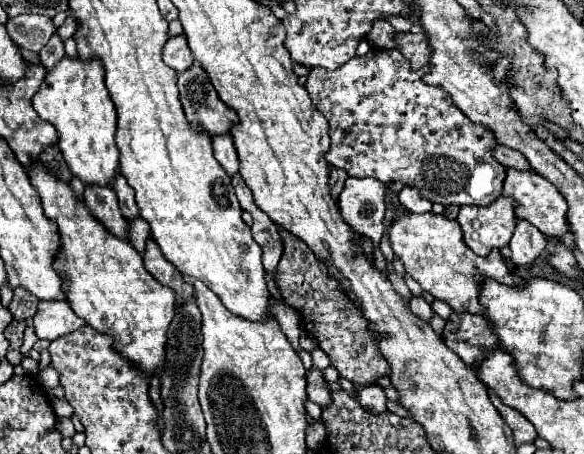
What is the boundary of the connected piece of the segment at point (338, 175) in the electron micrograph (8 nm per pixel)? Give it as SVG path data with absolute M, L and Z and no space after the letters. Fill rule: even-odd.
M332 168L330 170L330 180L328 180L328 184L330 184L330 188L332 188L332 196L338 200L338 196L340 196L340 192L342 192L342 186L344 186L344 180L348 178L348 174L346 172L342 172L342 170L336 170L336 168Z

